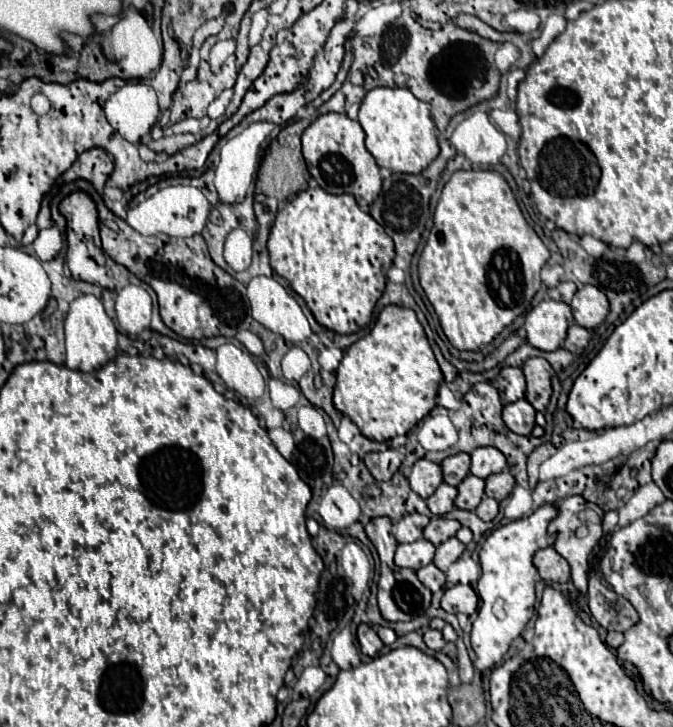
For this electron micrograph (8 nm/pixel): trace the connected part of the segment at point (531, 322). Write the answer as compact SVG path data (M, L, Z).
M543 300L525 316L527 342L539 350L557 350L571 322L573 314L565 302Z

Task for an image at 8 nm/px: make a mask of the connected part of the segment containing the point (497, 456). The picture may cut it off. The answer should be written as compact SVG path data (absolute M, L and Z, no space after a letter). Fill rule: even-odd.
M477 448L471 452L471 472L479 478L487 478L495 472L503 472L507 468L505 456L497 448Z

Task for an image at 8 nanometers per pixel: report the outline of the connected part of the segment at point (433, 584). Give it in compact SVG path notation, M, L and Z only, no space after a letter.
M427 564L427 566L419 568L417 576L431 592L437 592L437 590L441 590L445 586L445 574L435 564Z

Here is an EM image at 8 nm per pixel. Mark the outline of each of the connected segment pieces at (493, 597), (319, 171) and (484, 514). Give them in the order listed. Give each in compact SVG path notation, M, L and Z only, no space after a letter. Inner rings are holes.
M541 506L531 516L525 516L521 520L509 522L493 530L479 552L483 572L477 584L477 594L481 598L481 608L471 630L471 646L477 654L475 668L479 672L493 668L503 660L511 640L515 640L523 632L525 624L533 616L537 570L531 560L539 548L553 544L553 536L547 534L547 526L555 516L557 516L555 506ZM499 602L503 604L503 616L497 616Z
M323 114L309 124L303 132L303 156L311 176L329 194L351 194L355 196L361 210L369 210L371 202L381 192L381 174L375 158L365 148L365 132L359 122L345 114Z
M483 496L481 504L479 504L477 510L475 510L475 514L477 514L481 520L485 520L485 522L493 520L493 518L497 516L497 512L499 512L499 504L497 504L495 498L489 498L489 496Z

